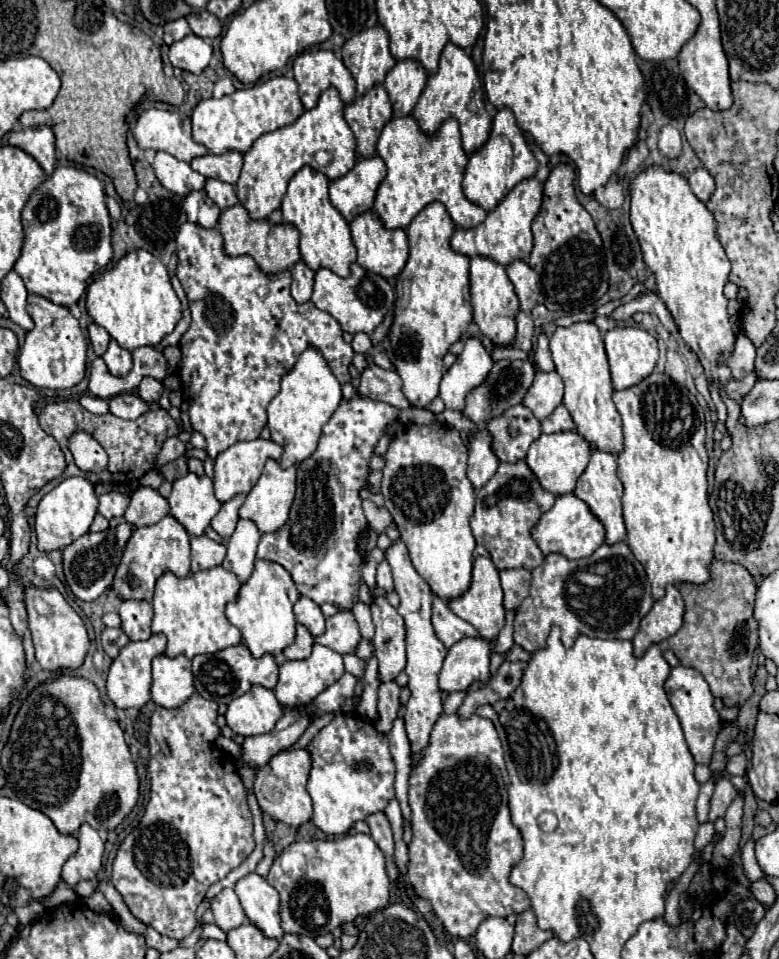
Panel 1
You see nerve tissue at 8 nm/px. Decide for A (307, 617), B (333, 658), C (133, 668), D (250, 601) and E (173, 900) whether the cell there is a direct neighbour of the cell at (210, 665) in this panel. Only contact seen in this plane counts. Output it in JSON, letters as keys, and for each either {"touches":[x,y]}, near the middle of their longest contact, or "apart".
{"A":"apart","B":{"touches":[277,676]},"C":"apart","D":{"touches":[261,655]},"E":{"touches":[206,698]}}

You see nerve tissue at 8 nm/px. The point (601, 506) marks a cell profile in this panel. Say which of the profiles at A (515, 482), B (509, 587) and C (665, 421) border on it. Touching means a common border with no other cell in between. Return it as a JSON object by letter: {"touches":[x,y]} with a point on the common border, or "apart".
{"A":"apart","B":"apart","C":{"touches":[621,497]}}

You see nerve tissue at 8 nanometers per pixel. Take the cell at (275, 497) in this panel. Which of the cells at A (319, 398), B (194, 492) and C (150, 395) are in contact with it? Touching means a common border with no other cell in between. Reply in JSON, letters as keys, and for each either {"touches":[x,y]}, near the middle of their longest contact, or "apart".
{"A":{"touches":[285,467]},"B":"apart","C":"apart"}

